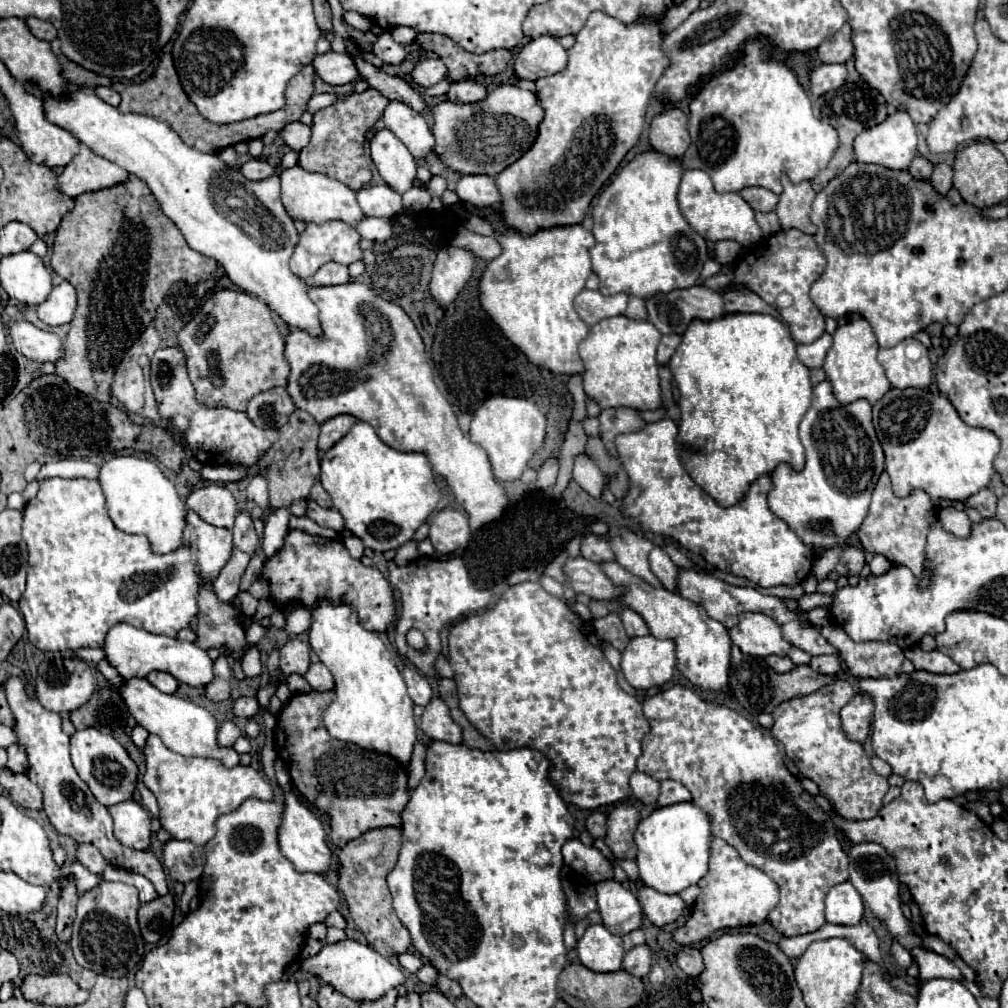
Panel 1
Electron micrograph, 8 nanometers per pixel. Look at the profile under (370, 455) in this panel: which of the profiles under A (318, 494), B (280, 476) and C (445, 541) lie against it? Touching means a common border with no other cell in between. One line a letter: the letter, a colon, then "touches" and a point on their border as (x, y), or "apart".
A: touches (327, 492)
B: touches (320, 467)
C: touches (432, 514)

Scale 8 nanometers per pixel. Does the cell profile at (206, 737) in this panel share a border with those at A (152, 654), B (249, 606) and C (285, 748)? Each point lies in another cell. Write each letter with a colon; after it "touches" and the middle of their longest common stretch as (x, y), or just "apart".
A: touches (135, 676)
B: apart
C: apart

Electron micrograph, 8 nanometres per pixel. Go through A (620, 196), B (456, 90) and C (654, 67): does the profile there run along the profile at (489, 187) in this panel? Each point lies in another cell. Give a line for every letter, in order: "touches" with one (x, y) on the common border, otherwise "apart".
A: apart
B: apart
C: touches (499, 191)

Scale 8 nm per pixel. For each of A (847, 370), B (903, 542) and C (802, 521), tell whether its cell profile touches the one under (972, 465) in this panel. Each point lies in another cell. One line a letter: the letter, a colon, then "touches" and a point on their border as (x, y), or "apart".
A: touches (882, 396)
B: touches (906, 494)
C: touches (878, 438)

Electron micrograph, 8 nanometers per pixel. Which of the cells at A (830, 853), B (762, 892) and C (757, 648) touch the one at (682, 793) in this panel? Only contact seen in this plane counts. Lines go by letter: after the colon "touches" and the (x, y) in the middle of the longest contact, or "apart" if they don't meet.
A: touches (681, 784)
B: apart
C: apart

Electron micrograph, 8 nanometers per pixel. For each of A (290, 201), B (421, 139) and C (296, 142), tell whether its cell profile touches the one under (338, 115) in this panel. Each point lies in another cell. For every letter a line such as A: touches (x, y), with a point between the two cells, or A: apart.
A: touches (327, 176)
B: touches (385, 109)
C: touches (309, 139)

